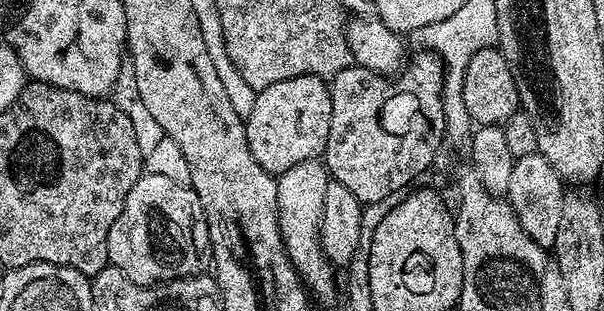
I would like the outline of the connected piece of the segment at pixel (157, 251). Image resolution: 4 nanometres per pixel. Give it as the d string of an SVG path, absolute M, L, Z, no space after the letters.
M144 172L137 183L133 183L125 207L109 231L107 260L136 285L153 285L202 274L212 260L211 236L207 213L194 188L184 182L173 182L164 175Z

